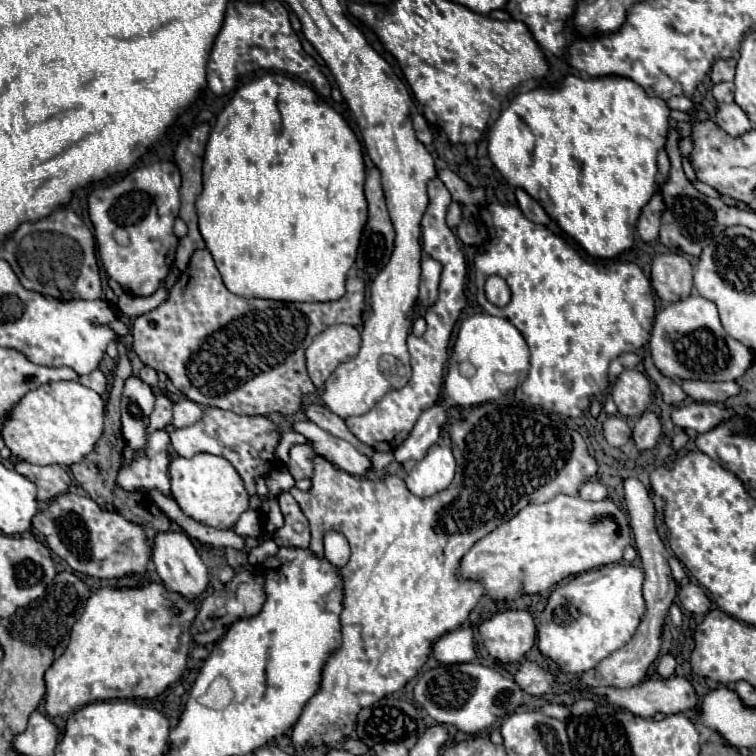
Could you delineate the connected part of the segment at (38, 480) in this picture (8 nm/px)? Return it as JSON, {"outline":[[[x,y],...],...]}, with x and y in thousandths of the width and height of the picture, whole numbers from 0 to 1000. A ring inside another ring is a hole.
{"outline":[[[21,611],[21,624],[34,630],[50,643],[50,661],[66,664],[77,653],[85,653],[93,643],[93,627],[85,616],[48,616],[37,611]]]}

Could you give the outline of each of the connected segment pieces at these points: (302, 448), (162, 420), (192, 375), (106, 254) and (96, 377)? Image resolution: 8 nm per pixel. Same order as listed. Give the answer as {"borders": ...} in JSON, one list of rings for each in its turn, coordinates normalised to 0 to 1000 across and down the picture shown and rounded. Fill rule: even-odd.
{"borders":[[[[397,587],[384,595],[384,627],[397,635],[397,632],[413,632],[413,606],[415,598],[410,587]]],[[[217,521],[206,524],[206,537],[198,548],[198,563],[193,566],[196,574],[201,574],[209,566],[217,566],[228,556],[228,529]]],[[[259,331],[251,341],[249,354],[238,362],[230,378],[222,381],[222,394],[209,407],[183,418],[175,429],[175,460],[185,476],[209,492],[217,492],[225,505],[246,521],[251,529],[304,542],[315,550],[349,550],[370,545],[376,550],[389,550],[399,542],[399,524],[405,516],[415,519],[415,508],[405,495],[405,460],[413,447],[439,429],[479,429],[479,410],[484,397],[484,376],[474,365],[460,368],[460,384],[450,397],[442,399],[365,399],[341,394],[317,394],[307,389],[283,352],[280,336],[275,331]]],[[[206,214],[188,220],[161,238],[124,249],[116,259],[116,280],[124,296],[132,344],[143,365],[161,376],[175,392],[204,389],[225,360],[235,315],[228,307],[238,275],[238,228],[230,214]],[[164,299],[172,310],[172,325],[159,325],[148,307]]],[[[124,489],[124,492],[114,495],[114,497],[106,497],[103,505],[106,505],[108,511],[130,519],[130,521],[138,521],[138,519],[140,519],[140,497],[138,497],[132,489]]]]}

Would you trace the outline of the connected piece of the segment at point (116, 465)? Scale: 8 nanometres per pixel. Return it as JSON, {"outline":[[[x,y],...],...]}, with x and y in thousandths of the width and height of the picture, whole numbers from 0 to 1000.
{"outline":[[[156,479],[153,492],[151,492],[151,505],[148,505],[148,513],[146,513],[146,524],[143,524],[143,534],[140,534],[140,548],[138,548],[138,553],[140,553],[138,577],[130,582],[124,595],[108,611],[93,616],[93,622],[95,622],[98,632],[106,638],[106,643],[119,653],[119,659],[132,667],[132,672],[146,675],[146,677],[156,677],[177,693],[198,696],[206,704],[217,704],[217,701],[225,698],[225,685],[220,680],[214,680],[214,675],[209,675],[209,669],[201,664],[201,659],[193,651],[183,651],[183,648],[167,651],[153,640],[153,630],[156,630],[156,624],[161,619],[161,608],[164,608],[161,595],[167,590],[167,582],[161,579],[161,571],[159,571],[161,569],[161,561],[159,561],[159,521],[161,521],[164,503],[172,495],[175,495],[172,479]]]}

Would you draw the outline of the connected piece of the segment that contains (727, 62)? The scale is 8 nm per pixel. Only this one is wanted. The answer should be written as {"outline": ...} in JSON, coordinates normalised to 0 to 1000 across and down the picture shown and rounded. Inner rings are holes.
{"outline":[[[958,77],[958,79],[950,79],[950,82],[942,87],[939,103],[942,103],[944,111],[950,111],[950,108],[971,106],[971,98],[974,98],[974,79],[971,79],[971,77]]]}

